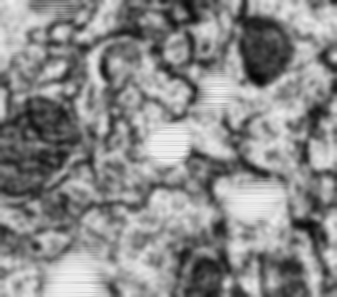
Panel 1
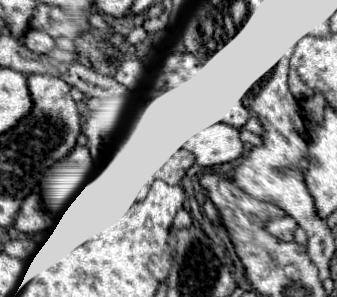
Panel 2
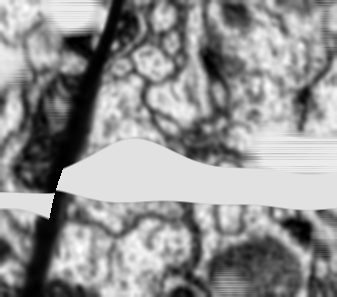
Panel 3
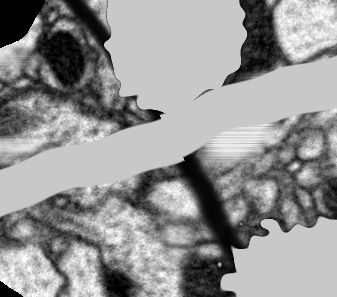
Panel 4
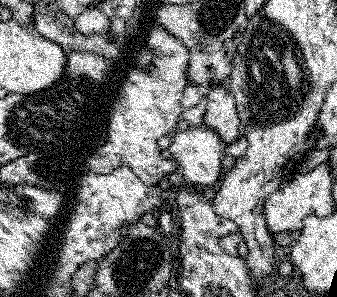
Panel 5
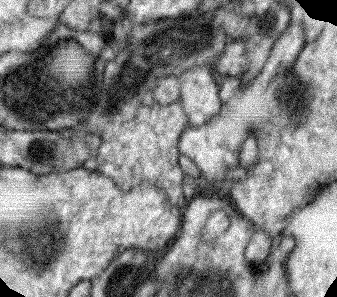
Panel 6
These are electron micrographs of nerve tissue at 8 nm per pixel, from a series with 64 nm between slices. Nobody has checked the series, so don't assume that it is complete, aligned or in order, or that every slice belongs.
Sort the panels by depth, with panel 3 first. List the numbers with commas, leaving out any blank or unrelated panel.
3, 6, 1, 4, 5, 2

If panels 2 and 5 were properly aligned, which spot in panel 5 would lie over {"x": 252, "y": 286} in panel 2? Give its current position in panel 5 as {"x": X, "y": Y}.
{"x": 184, "y": 284}

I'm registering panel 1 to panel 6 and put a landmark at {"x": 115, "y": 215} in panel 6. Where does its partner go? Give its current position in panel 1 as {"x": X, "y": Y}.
{"x": 150, "y": 235}

